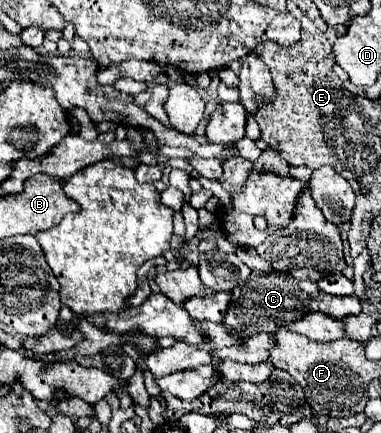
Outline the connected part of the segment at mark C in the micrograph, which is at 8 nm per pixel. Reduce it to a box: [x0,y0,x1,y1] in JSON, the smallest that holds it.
[224,272,362,338]

